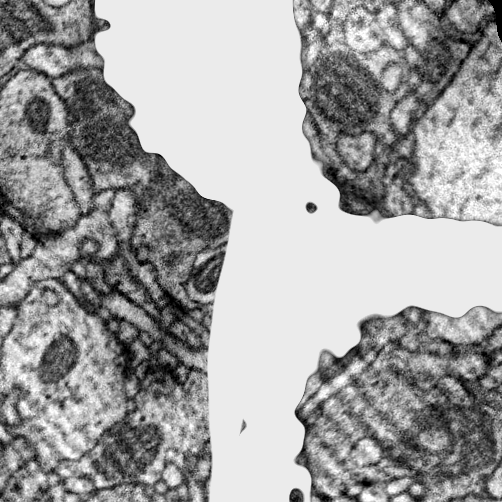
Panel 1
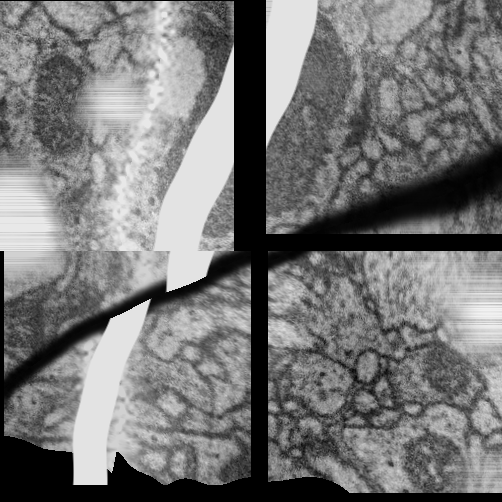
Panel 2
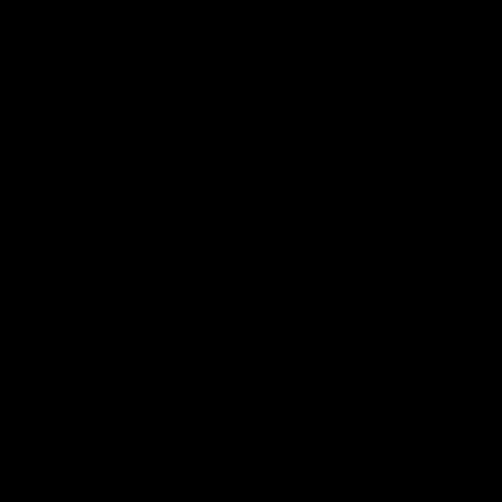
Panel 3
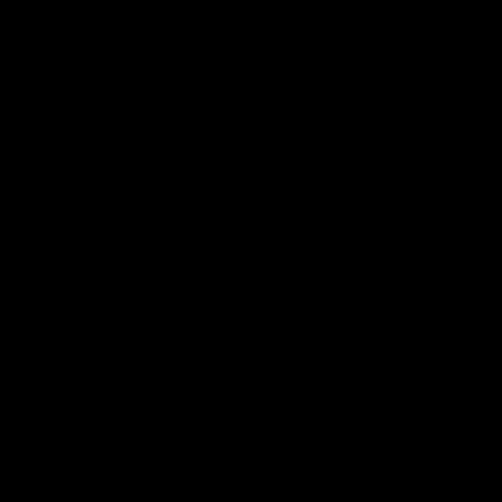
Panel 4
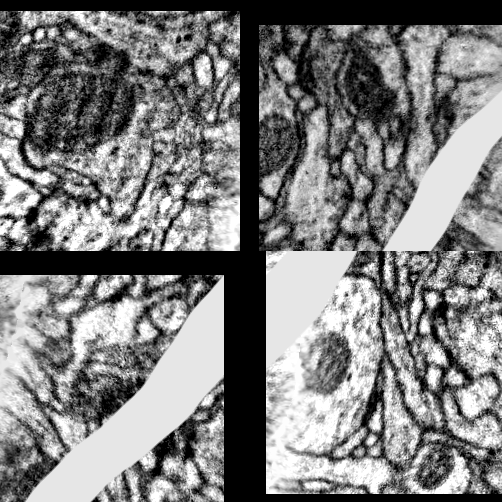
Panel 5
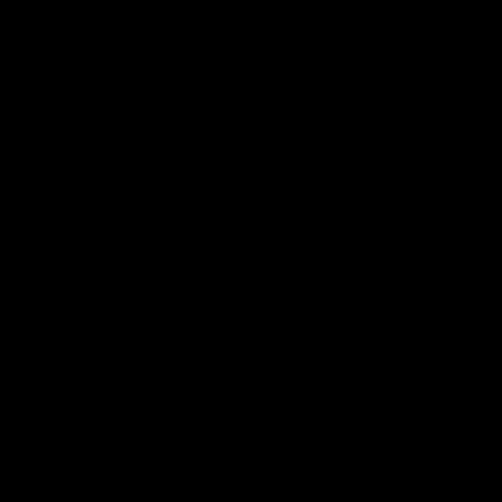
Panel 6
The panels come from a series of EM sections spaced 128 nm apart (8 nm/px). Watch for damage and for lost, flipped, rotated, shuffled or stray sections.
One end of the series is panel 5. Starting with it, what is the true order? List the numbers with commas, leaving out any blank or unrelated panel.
5, 2, 1

